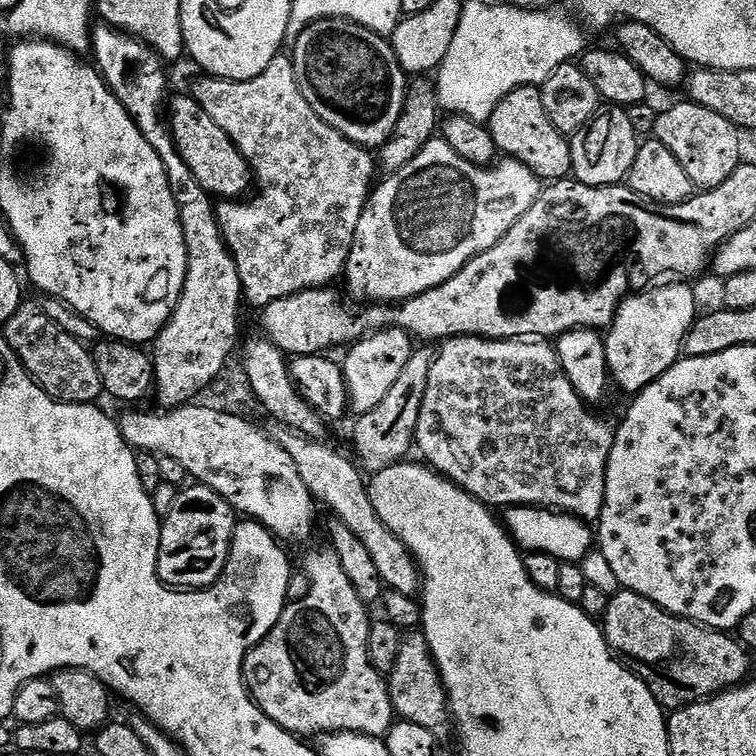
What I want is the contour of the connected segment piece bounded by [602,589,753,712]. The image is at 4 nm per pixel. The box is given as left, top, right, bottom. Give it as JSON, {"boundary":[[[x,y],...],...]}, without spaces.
{"boundary":[[[628,589],[611,595],[602,624],[608,647],[647,685],[665,711],[673,712],[707,700],[749,679],[753,657],[733,635],[670,615]]]}

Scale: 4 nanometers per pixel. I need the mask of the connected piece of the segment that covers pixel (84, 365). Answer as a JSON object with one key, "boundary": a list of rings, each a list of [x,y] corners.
{"boundary":[[[21,303],[20,308],[14,310],[14,318],[3,324],[3,340],[19,358],[32,381],[47,396],[63,404],[96,404],[104,392],[104,387],[102,378],[98,378],[98,366],[94,366],[94,358],[85,341],[75,340],[73,336],[66,334],[62,326],[55,324],[45,314],[39,303],[28,303]]]}

